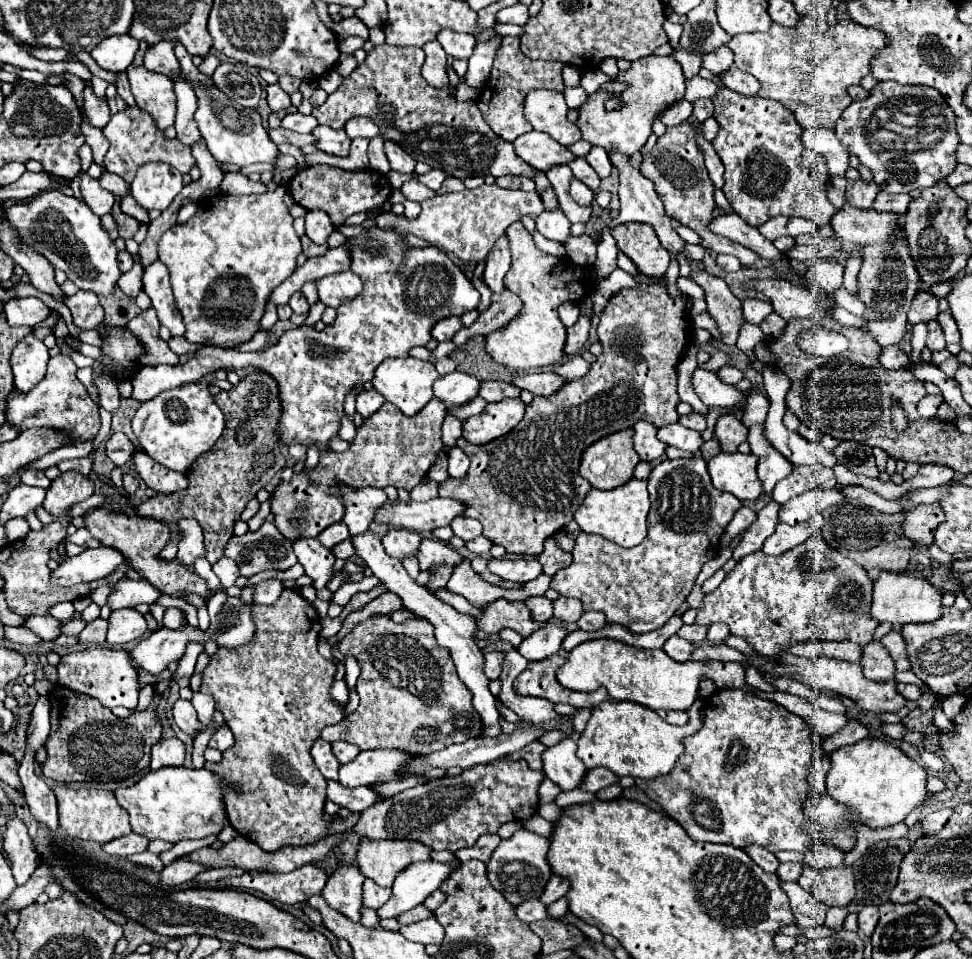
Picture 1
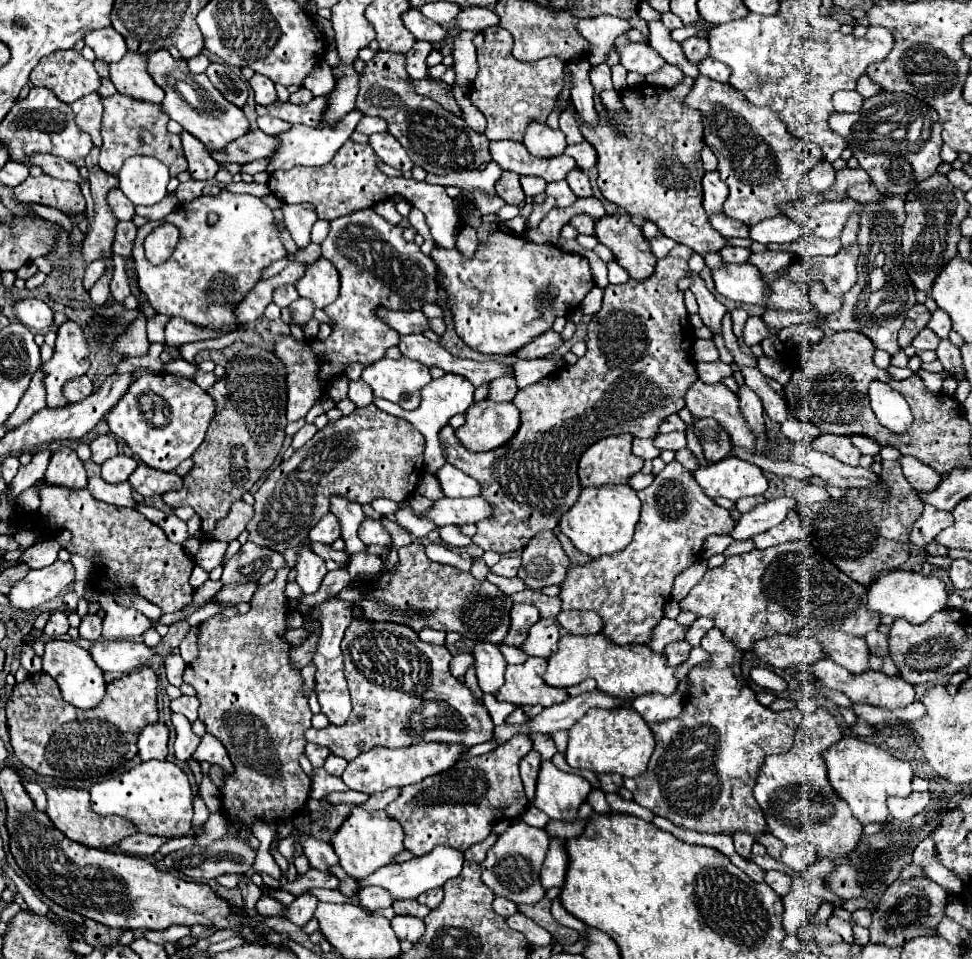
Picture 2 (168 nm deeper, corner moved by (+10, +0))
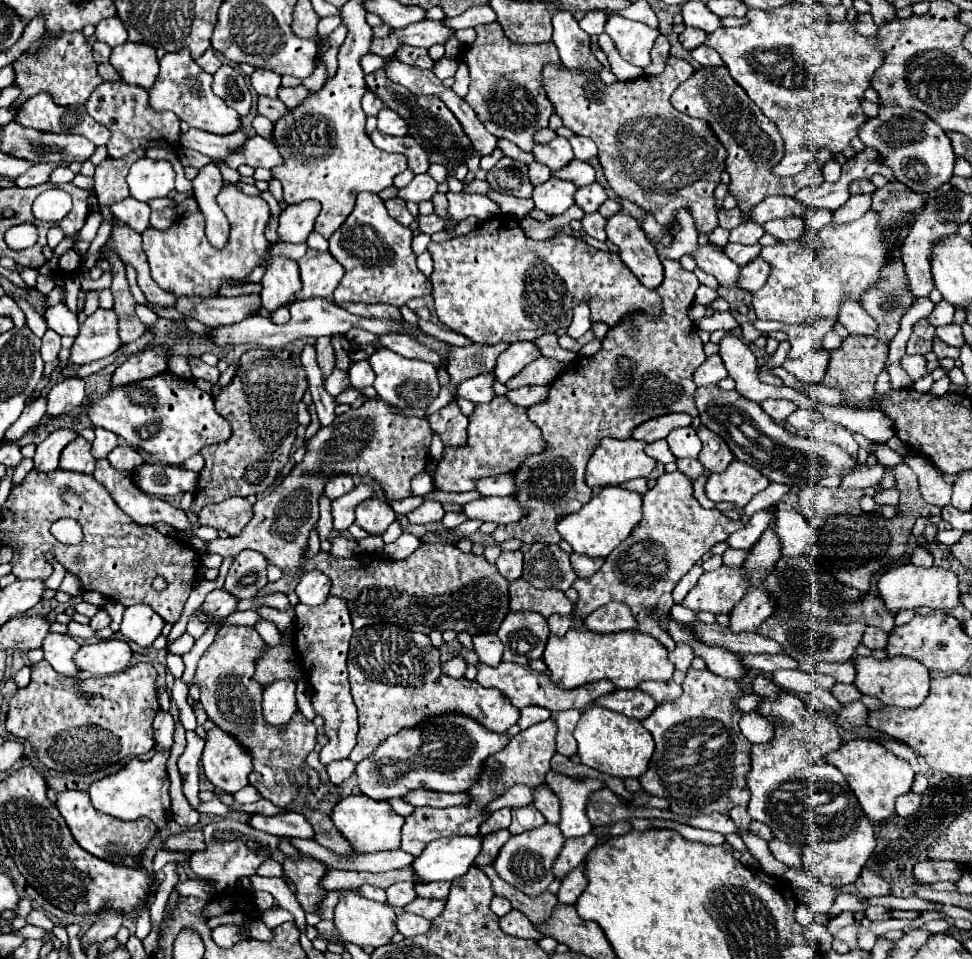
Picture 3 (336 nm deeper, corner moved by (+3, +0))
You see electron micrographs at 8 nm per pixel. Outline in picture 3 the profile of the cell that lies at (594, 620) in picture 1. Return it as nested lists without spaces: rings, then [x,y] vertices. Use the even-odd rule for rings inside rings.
[[[608,602],[606,606],[598,608],[590,616],[586,616],[584,626],[586,626],[586,630],[598,632],[598,634],[634,630],[634,616],[632,616],[630,608],[626,608],[626,604]]]

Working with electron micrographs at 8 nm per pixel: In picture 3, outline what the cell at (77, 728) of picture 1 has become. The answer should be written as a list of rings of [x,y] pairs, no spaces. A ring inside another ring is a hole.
[[[42,660],[32,666],[30,684],[12,696],[6,730],[16,738],[28,740],[46,768],[70,774],[94,774],[152,750],[152,720],[160,710],[156,678],[158,672],[152,664],[136,664],[110,678],[66,680]],[[76,688],[86,688],[94,698],[90,702],[78,700]]]

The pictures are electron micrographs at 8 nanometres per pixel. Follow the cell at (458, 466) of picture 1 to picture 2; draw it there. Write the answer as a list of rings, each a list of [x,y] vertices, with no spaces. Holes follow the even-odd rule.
[[[445,464],[439,472],[437,478],[441,482],[441,488],[445,496],[449,498],[459,498],[459,496],[481,496],[481,484],[463,474],[461,470],[455,470],[451,464]]]

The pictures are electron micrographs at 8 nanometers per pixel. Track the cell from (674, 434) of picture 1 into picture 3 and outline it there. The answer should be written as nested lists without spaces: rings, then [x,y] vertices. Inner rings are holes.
[[[692,426],[676,428],[674,432],[670,432],[666,442],[676,458],[696,458],[702,448],[702,442],[696,436],[696,430]]]

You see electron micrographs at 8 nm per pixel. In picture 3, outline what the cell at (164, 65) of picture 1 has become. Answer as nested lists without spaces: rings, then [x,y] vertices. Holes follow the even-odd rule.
[[[190,50],[170,52],[160,60],[160,74],[154,82],[154,88],[150,90],[150,104],[158,112],[164,112],[164,110],[176,112],[180,120],[204,132],[224,136],[240,130],[238,112],[212,92],[212,76],[194,62],[194,58],[190,56]]]

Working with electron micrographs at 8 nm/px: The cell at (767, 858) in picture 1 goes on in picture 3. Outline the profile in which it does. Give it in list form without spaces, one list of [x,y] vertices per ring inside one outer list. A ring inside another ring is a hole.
[[[732,808],[732,810],[730,810],[730,818],[734,820],[734,824],[736,824],[736,828],[738,828],[740,832],[748,832],[748,826],[750,826],[752,818],[750,818],[750,814],[746,812],[746,808]]]

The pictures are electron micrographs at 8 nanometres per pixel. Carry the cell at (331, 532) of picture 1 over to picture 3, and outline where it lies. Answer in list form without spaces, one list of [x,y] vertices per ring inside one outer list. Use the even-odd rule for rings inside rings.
[[[362,490],[350,492],[350,496],[342,496],[342,500],[332,502],[332,518],[334,518],[334,530],[338,534],[346,532],[350,524],[354,524],[354,508],[364,500]]]

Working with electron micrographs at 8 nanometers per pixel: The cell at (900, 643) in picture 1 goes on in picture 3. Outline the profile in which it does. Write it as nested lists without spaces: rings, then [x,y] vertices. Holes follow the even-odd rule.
[[[868,626],[866,632],[864,632],[864,636],[862,636],[862,644],[868,646],[870,650],[878,650],[878,648],[884,650],[886,644],[888,644],[888,634],[884,630]]]

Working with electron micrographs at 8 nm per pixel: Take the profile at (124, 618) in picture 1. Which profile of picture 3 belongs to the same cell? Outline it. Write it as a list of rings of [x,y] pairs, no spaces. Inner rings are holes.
[[[138,604],[126,608],[118,634],[138,646],[150,646],[160,636],[164,624],[166,622],[156,612],[150,612],[144,604]]]

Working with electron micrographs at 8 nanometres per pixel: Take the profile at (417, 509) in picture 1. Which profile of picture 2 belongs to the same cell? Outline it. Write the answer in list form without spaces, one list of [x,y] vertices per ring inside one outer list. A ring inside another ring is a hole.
[[[441,498],[435,506],[423,514],[423,518],[431,518],[437,526],[463,526],[477,524],[485,518],[493,516],[493,508],[487,506],[487,500],[479,498]]]

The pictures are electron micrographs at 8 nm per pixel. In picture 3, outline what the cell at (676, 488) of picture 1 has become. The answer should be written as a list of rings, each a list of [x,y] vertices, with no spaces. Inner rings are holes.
[[[680,470],[662,474],[654,488],[644,494],[642,520],[638,528],[606,558],[604,566],[590,578],[578,578],[572,588],[578,592],[574,616],[584,620],[596,608],[608,602],[624,602],[636,618],[636,630],[656,638],[668,652],[674,650],[674,640],[662,628],[656,614],[668,616],[672,608],[672,588],[680,578],[702,560],[702,556],[718,542],[726,542],[728,536],[744,526],[742,520],[724,516],[718,508],[706,510],[694,498],[692,482]]]

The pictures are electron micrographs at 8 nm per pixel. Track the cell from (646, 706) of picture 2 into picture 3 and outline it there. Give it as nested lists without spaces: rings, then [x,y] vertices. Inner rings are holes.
[[[668,680],[668,682],[642,682],[640,690],[646,692],[648,696],[652,696],[658,704],[676,702],[682,696],[682,686],[678,686],[674,680]]]

